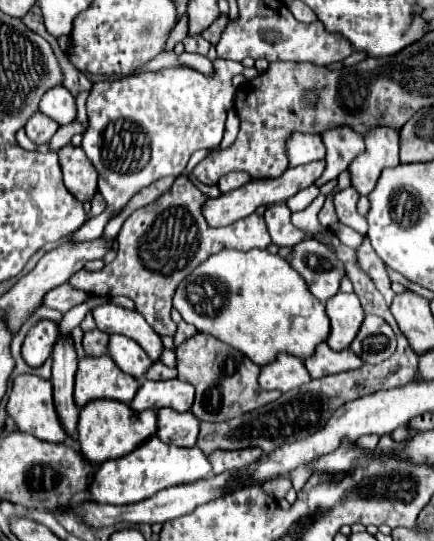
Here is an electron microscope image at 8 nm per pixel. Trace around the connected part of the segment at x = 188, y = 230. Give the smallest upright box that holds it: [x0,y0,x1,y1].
[69,177,271,335]

